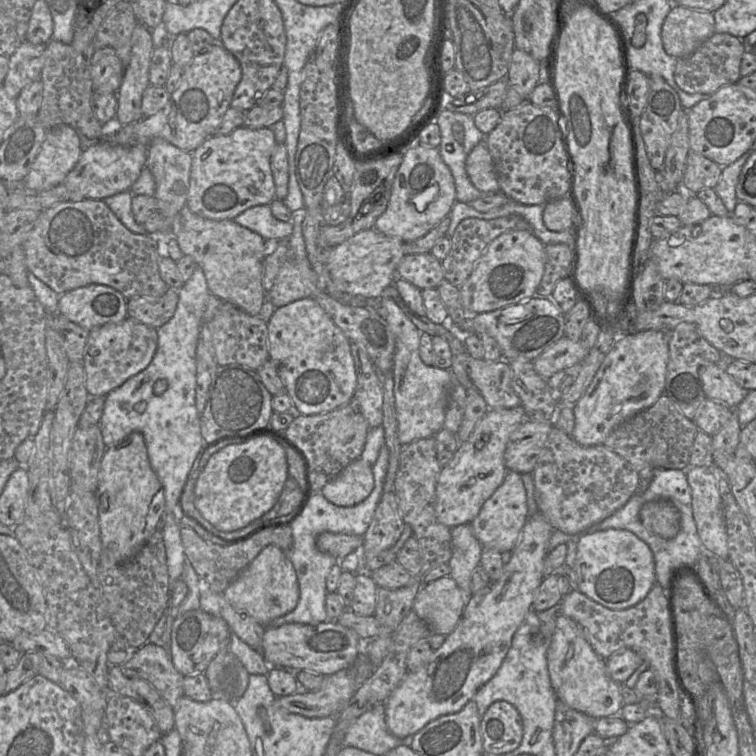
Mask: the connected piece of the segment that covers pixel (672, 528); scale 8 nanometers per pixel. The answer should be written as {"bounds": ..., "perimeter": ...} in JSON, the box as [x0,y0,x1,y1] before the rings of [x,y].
{"bounds":[639,499,681,539],"perimeter":[[[668,499],[644,503],[640,509],[639,517],[649,532],[664,539],[674,538],[681,528],[680,511]]]}

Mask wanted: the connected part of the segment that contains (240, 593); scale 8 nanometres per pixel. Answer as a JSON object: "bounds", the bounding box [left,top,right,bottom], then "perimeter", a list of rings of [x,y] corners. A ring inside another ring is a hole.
{"bounds":[223,545,299,626],"perimeter":[[[268,545],[225,588],[223,597],[233,606],[245,610],[263,626],[291,612],[299,599],[299,587],[294,567],[286,553]]]}

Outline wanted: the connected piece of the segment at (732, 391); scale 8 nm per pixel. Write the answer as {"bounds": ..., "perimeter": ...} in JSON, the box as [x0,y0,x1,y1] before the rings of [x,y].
{"bounds":[699,363,748,408],"perimeter":[[[715,363],[701,366],[699,376],[706,397],[724,403],[730,408],[736,408],[748,392]]]}

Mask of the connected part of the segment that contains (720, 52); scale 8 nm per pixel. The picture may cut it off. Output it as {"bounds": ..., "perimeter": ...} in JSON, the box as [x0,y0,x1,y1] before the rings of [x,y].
{"bounds":[674,33,746,95],"perimeter":[[[714,33],[692,54],[677,59],[674,80],[687,93],[712,95],[722,86],[738,82],[741,78],[740,65],[742,55],[746,51],[742,39],[729,33]]]}

